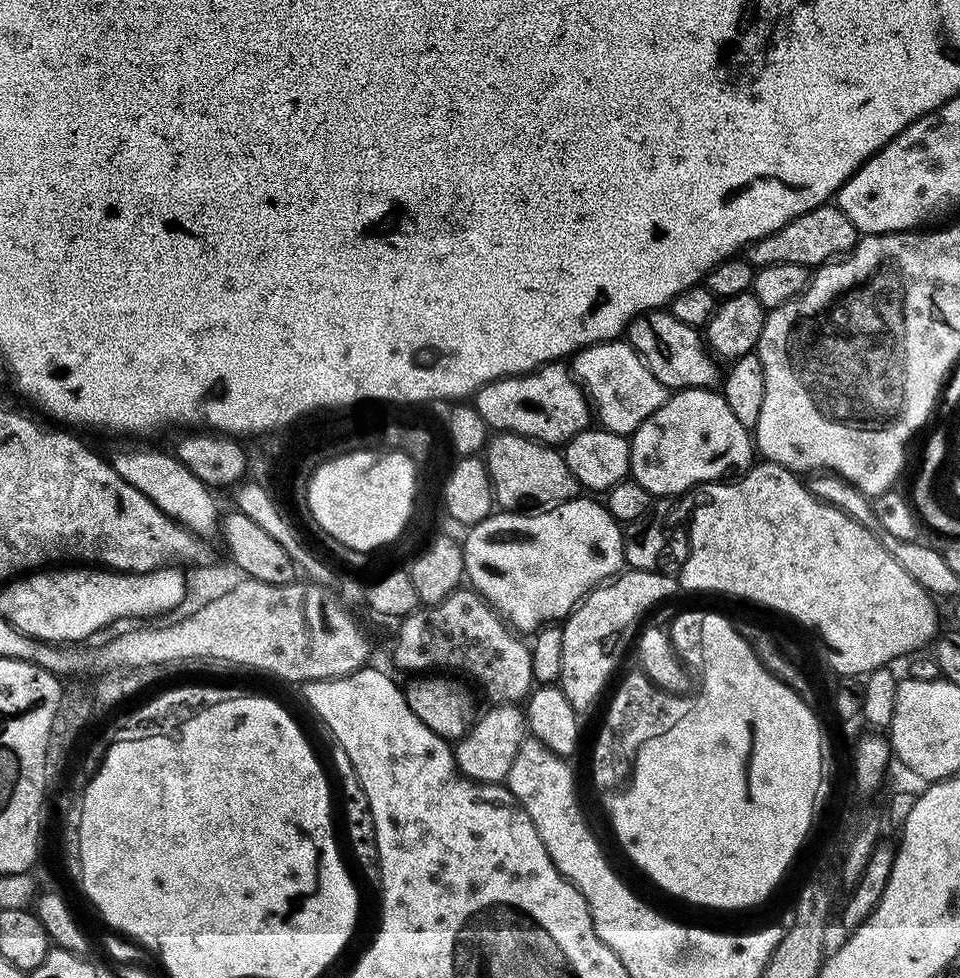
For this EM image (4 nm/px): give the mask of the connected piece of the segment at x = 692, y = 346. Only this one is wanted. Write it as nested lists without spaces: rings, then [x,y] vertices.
[[[653,310],[637,316],[626,329],[627,343],[644,359],[644,365],[669,390],[712,388],[721,379],[717,357],[710,351],[705,337],[697,329],[678,322],[668,310]]]

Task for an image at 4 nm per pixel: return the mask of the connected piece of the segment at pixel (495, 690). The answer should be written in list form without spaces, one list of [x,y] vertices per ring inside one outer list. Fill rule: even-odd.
[[[468,586],[457,587],[436,603],[440,604],[412,612],[399,621],[395,662],[402,668],[409,668],[408,672],[412,674],[445,668],[450,672],[448,674],[460,678],[469,676],[496,702],[523,701],[534,687],[532,653],[529,645],[524,645],[520,641],[523,639],[509,627],[503,615]]]

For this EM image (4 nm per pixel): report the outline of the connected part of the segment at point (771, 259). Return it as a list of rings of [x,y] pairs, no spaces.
[[[834,204],[815,208],[805,215],[800,215],[786,226],[779,228],[772,235],[764,236],[748,246],[746,258],[753,267],[766,265],[790,264],[817,268],[821,264],[843,257],[851,252],[859,240],[860,233],[848,218]]]

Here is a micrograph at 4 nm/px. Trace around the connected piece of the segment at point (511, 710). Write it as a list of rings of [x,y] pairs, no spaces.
[[[516,704],[494,706],[485,717],[475,722],[464,738],[455,743],[453,752],[462,776],[480,783],[501,783],[507,779],[518,750],[528,736],[525,711]]]

